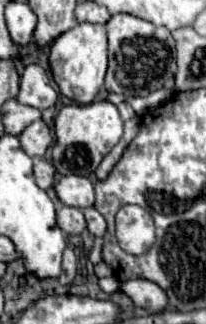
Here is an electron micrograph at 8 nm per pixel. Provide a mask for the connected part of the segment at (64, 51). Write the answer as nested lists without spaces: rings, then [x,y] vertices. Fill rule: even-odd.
[[[79,23],[77,27],[63,33],[49,51],[53,79],[59,85],[59,91],[77,101],[77,103],[91,103],[99,89],[103,87],[105,71],[107,71],[107,33],[103,25],[93,23]]]

